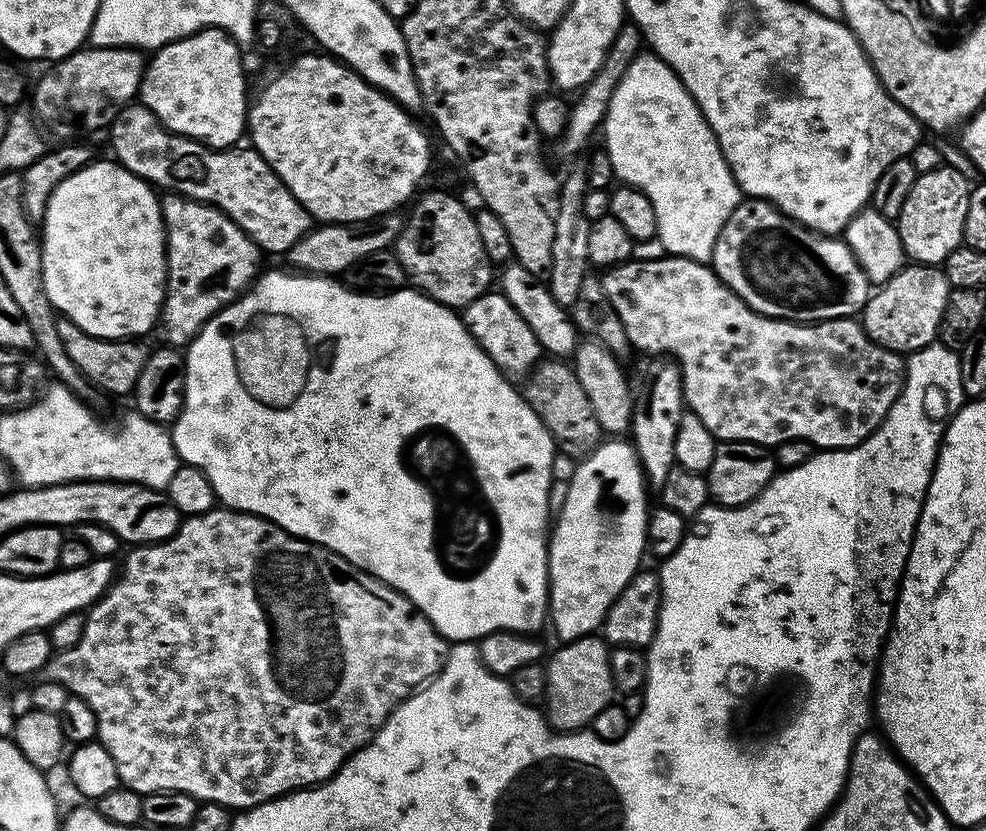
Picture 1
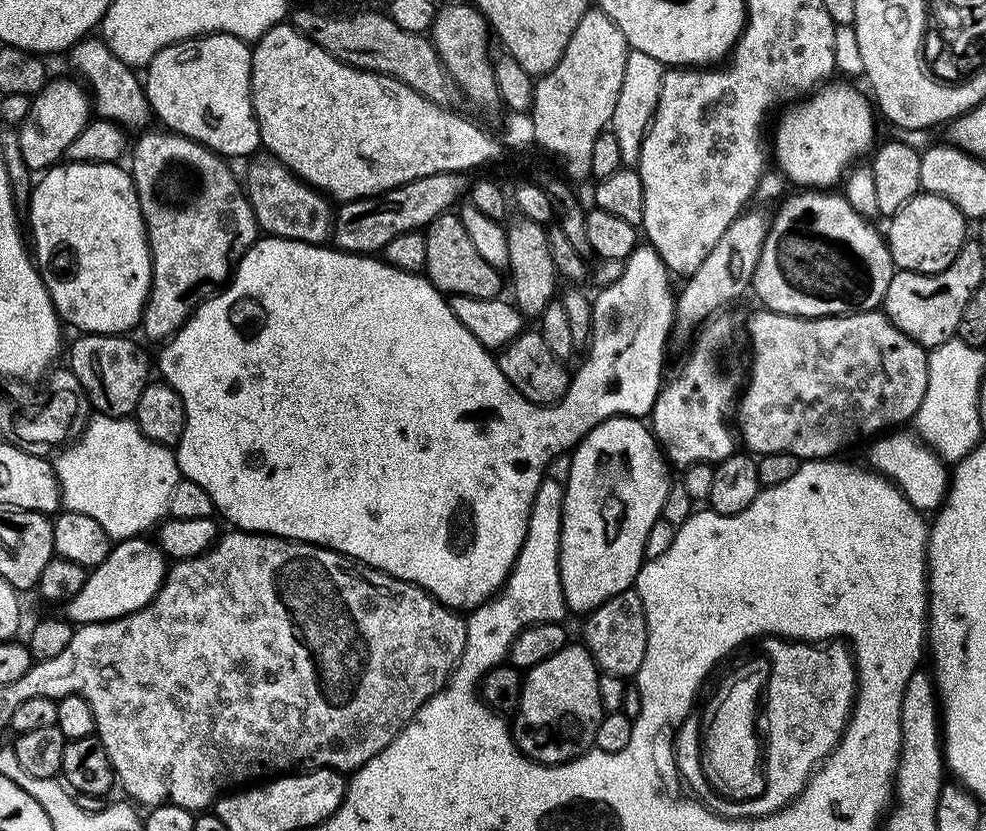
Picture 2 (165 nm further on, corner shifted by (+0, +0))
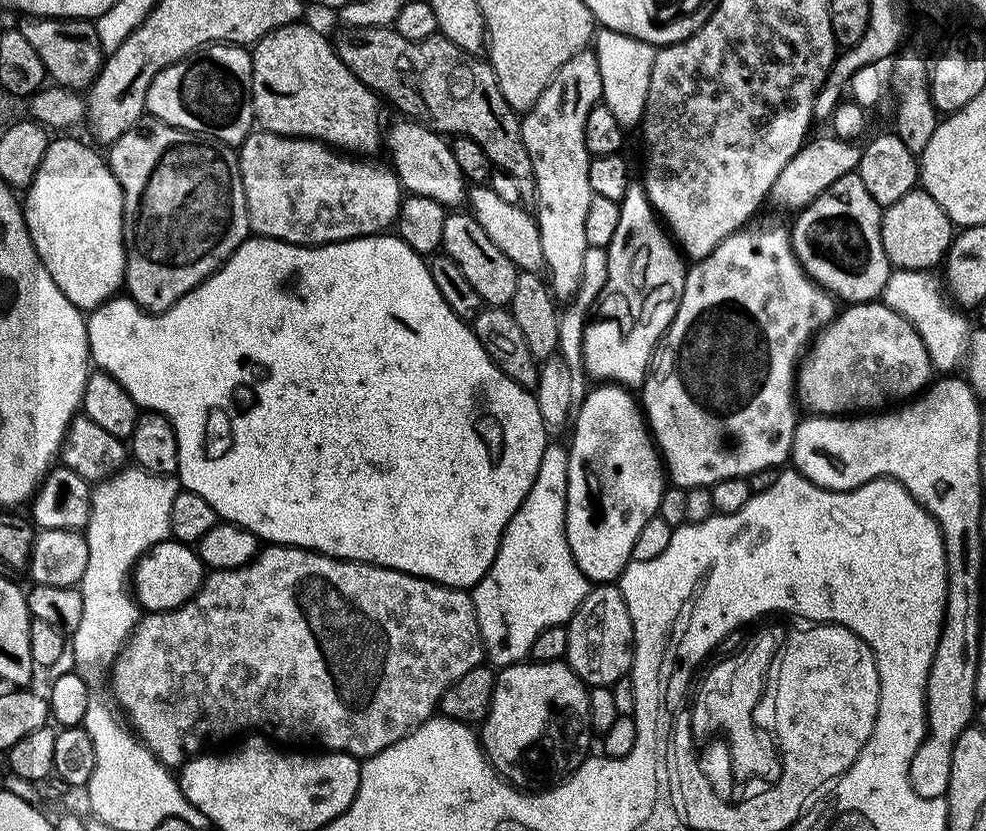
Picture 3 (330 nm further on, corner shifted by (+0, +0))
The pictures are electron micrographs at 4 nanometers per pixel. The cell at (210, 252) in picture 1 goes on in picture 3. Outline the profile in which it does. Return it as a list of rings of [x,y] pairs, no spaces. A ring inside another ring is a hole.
[[[145,118],[130,130],[126,130],[126,134],[122,134],[122,138],[118,138],[113,142],[113,144],[107,149],[106,163],[108,167],[111,168],[114,178],[118,182],[118,186],[122,190],[122,214],[124,215],[124,288],[130,299],[133,300],[137,306],[143,308],[144,311],[155,314],[157,312],[165,312],[167,308],[174,307],[190,290],[194,290],[202,281],[208,279],[209,276],[213,276],[216,271],[229,260],[234,249],[236,249],[239,244],[244,243],[245,240],[249,239],[250,229],[248,226],[248,211],[246,210],[246,194],[244,193],[244,187],[242,186],[242,178],[240,177],[240,162],[237,153],[233,151],[229,145],[221,144],[211,138],[201,138],[190,132],[183,132],[181,128],[175,128],[169,124],[163,124],[162,121],[155,118]]]

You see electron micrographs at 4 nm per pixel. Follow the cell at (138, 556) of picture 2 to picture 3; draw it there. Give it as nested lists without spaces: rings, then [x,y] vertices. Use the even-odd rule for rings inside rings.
[[[169,538],[156,544],[137,560],[136,567],[132,569],[130,587],[137,604],[145,613],[165,612],[180,608],[191,596],[195,596],[205,575],[206,569],[197,556],[195,547]]]

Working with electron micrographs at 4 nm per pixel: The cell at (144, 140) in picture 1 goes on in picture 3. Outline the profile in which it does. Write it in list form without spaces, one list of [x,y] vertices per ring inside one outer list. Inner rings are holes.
[[[24,16],[21,21],[21,24],[18,24],[18,31],[34,45],[34,51],[42,58],[42,66],[46,66],[51,83],[77,90],[91,88],[106,55],[100,46],[100,39],[92,20],[58,16]]]

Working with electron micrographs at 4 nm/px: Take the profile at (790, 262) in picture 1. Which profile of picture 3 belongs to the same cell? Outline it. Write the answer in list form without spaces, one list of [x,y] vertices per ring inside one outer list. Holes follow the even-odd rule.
[[[859,171],[847,173],[838,178],[834,186],[830,186],[814,202],[795,213],[796,221],[790,224],[792,249],[798,262],[804,267],[805,274],[815,284],[821,284],[837,301],[848,304],[866,304],[875,301],[883,293],[889,276],[894,269],[886,258],[886,250],[882,250],[882,230],[880,229],[880,213],[882,209],[862,183]]]

